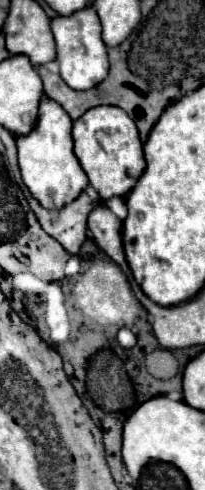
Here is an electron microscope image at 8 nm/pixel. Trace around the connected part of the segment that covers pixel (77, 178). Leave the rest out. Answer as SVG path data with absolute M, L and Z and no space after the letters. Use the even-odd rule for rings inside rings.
M43 96L39 104L39 120L35 128L25 136L17 136L19 168L21 168L23 182L27 184L31 194L49 210L69 204L89 184L77 156L73 154L71 126L73 122L63 110L63 106Z

